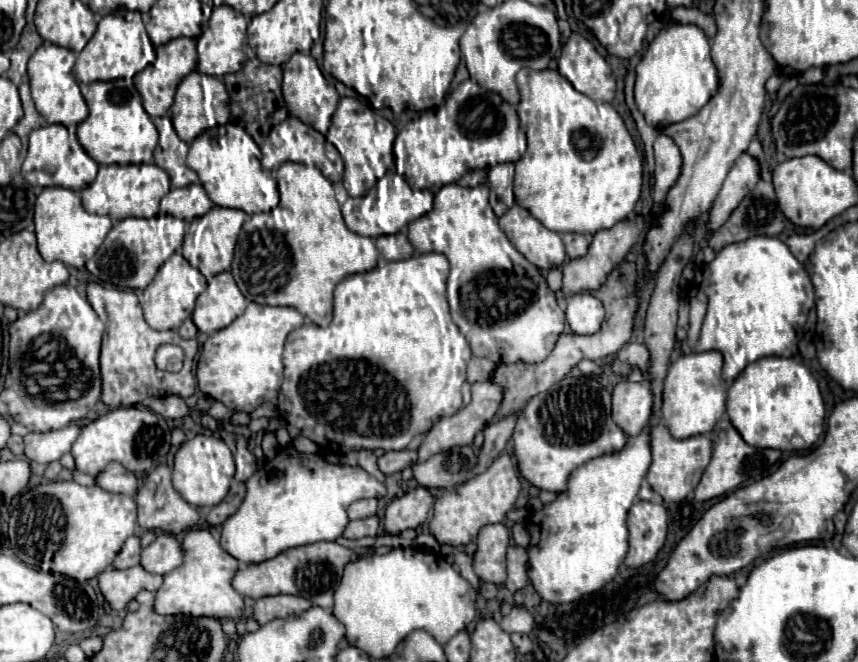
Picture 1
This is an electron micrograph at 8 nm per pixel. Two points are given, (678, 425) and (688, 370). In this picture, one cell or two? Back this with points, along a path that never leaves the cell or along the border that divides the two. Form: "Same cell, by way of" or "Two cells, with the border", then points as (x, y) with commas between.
Same cell, by way of (685, 417)

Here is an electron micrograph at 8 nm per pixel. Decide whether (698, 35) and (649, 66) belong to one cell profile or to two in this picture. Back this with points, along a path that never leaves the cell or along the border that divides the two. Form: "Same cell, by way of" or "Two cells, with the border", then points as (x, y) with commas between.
Same cell, by way of (680, 68)

